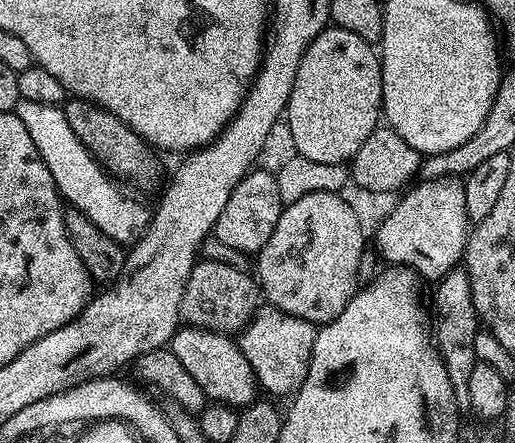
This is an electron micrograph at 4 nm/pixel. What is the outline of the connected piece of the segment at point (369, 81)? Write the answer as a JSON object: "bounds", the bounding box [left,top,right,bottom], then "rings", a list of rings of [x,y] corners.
{"bounds":[285,26,383,165],"rings":[[[334,26],[324,28],[321,34],[317,34],[317,38],[313,38],[309,50],[305,50],[305,54],[301,58],[301,66],[297,66],[297,78],[293,78],[293,94],[289,94],[289,102],[287,103],[287,111],[285,113],[285,125],[287,124],[287,132],[291,135],[292,142],[295,143],[296,150],[294,151],[300,157],[312,159],[313,162],[346,165],[355,157],[357,150],[361,150],[361,142],[365,142],[365,138],[369,138],[369,134],[373,134],[373,130],[380,127],[382,110],[383,65],[380,53],[365,38],[357,38],[357,34],[349,34],[349,30]]]}

